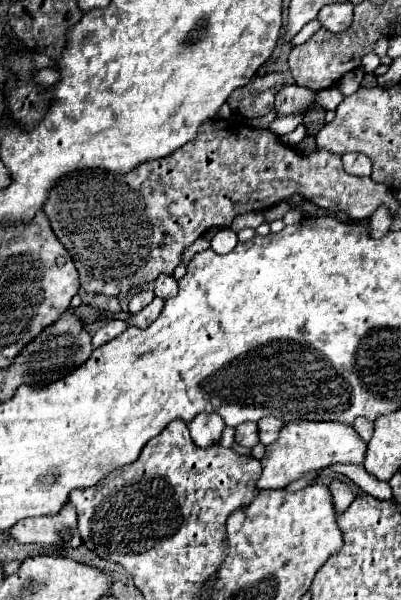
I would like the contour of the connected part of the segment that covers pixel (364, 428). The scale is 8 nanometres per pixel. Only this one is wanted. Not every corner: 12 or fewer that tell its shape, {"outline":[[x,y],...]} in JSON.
{"outline":[[356,418],[352,428],[364,442],[370,442],[374,432],[372,422]]}

